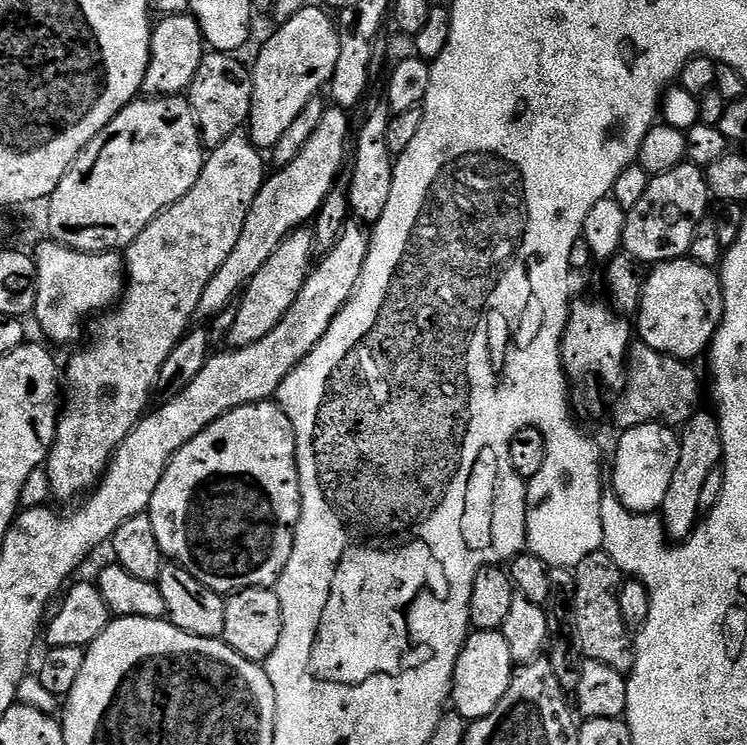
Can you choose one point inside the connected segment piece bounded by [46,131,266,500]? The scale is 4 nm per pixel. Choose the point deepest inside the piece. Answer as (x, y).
(108, 384)

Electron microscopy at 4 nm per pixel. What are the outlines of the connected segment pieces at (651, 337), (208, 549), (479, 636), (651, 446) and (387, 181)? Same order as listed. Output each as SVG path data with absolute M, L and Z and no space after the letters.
M685 258L655 265L647 273L642 290L642 302L634 316L635 331L646 346L667 356L673 356L675 360L695 361L695 356L700 356L703 352L705 355L711 349L712 340L716 337L718 326L723 320L724 291L720 285L719 275L713 269Z
M279 403L247 404L230 410L225 416L215 420L209 428L202 430L202 434L186 442L186 446L182 446L182 450L178 450L168 463L167 470L162 474L162 482L158 482L158 490L154 490L154 498L150 498L146 514L150 522L154 522L154 535L157 536L158 546L164 551L165 557L194 574L194 578L198 578L198 582L202 582L210 590L231 594L247 588L272 588L279 580L282 570L286 570L286 562L290 562L296 527L300 521L300 475L296 465L296 439L290 418L286 418Z
M500 630L495 632L473 631L465 640L458 654L458 662L452 675L451 707L469 722L486 718L498 702L502 702L514 675L514 661L510 645Z
M646 423L625 429L621 436L614 458L612 491L631 512L655 513L665 500L674 469L678 464L679 435L671 425Z
M380 102L369 110L360 134L354 138L354 153L350 158L352 181L346 185L346 191L351 215L364 226L375 226L386 211L386 204L390 202L390 188L394 186L394 157L390 154L390 146L386 146L386 130L390 130L391 121L387 103Z

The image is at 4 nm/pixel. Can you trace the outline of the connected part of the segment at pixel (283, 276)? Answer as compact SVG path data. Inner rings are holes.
M303 227L291 232L278 246L278 250L270 254L266 266L262 266L262 270L254 274L254 278L239 297L238 318L227 338L227 343L232 348L245 348L258 342L258 338L266 338L266 334L270 334L270 330L274 330L278 322L282 322L286 310L294 306L294 298L298 298L298 294L304 289L304 279L308 277L314 264L312 252L314 253L313 233Z

